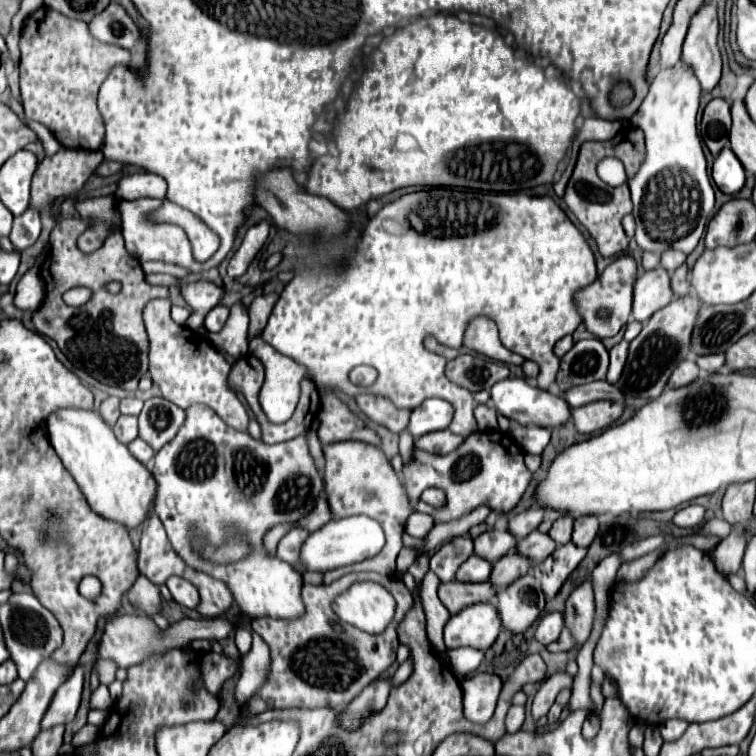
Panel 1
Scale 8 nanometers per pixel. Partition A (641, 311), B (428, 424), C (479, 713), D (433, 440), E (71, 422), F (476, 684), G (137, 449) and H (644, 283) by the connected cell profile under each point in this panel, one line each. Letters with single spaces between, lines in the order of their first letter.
A H
B
C F
D
E
G

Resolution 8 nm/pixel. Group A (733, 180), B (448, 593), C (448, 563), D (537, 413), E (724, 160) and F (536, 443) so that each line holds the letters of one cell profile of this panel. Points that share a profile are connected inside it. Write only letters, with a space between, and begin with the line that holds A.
A E
B
C
D
F

